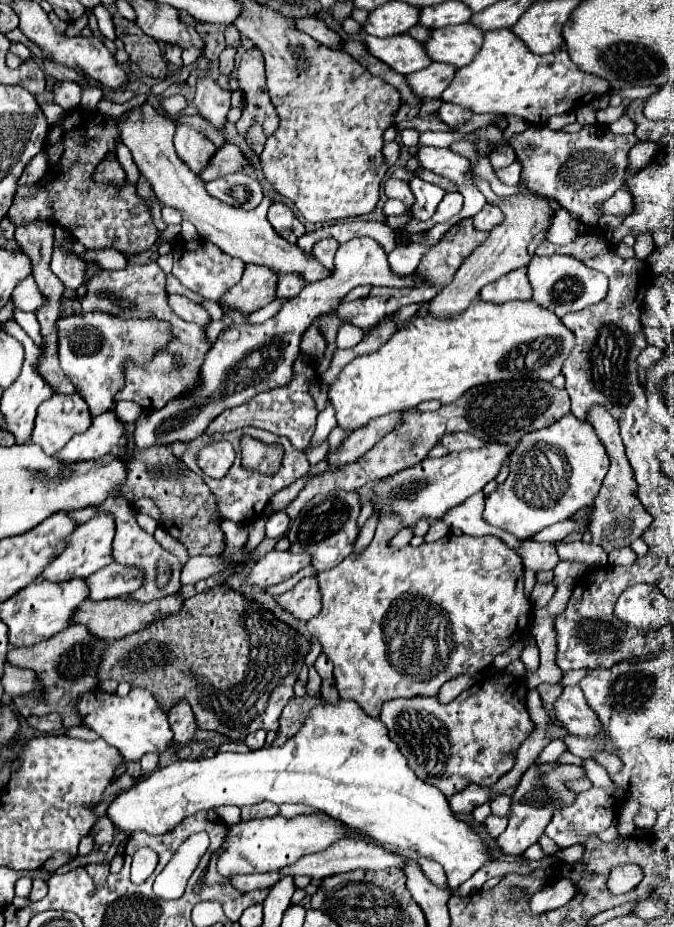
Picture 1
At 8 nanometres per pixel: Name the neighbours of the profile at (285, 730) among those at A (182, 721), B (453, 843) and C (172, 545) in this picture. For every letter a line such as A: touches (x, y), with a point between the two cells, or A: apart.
A: apart
B: touches (304, 722)
C: apart

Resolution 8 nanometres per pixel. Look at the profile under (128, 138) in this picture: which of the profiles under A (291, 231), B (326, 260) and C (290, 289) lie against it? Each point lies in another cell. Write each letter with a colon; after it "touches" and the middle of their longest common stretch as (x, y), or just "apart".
A: touches (275, 230)
B: touches (320, 263)
C: touches (296, 272)

